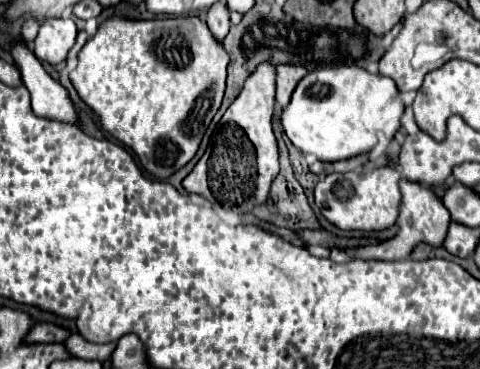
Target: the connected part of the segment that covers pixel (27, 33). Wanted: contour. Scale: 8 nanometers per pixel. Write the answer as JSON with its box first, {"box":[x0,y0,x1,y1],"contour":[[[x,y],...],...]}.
{"box":[21,20,39,42],"contour":[[[25,20],[25,22],[23,22],[21,38],[23,38],[25,42],[33,42],[35,36],[37,36],[37,32],[39,32],[39,24],[35,24],[35,20]]]}

